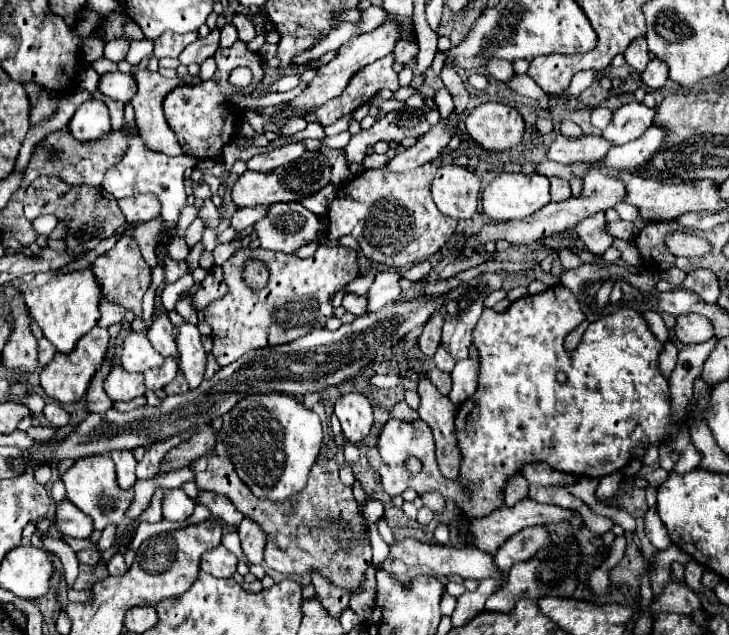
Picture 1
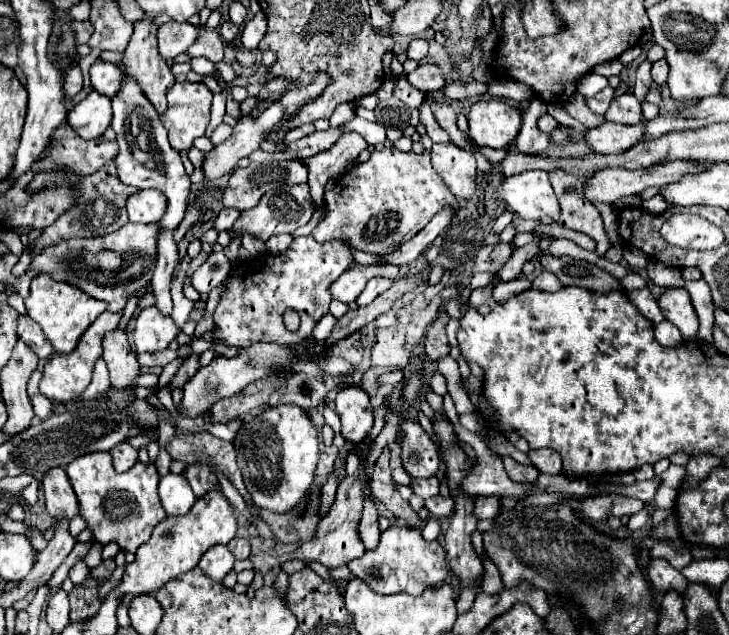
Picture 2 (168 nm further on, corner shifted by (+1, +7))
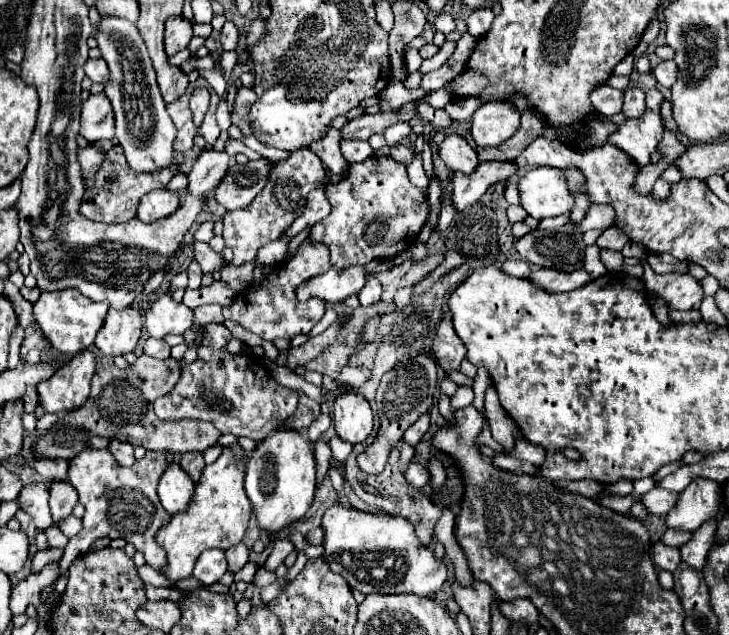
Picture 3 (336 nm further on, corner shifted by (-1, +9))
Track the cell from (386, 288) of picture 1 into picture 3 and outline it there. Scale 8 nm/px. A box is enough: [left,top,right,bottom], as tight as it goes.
[358,275,382,307]

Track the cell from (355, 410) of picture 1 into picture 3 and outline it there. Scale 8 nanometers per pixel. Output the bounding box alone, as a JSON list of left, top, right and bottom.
[334,391,374,445]

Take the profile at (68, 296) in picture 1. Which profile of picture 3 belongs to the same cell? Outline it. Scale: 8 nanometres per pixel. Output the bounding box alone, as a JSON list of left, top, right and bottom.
[34,289,110,357]

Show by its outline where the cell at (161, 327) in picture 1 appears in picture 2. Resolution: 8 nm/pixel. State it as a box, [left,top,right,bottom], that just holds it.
[112,61,192,315]

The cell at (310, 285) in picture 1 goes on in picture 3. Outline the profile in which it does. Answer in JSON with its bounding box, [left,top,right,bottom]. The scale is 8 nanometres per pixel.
[224,237,332,341]

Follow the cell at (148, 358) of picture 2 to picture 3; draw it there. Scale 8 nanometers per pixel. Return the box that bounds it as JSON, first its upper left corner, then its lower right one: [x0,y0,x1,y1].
[144,339,170,359]

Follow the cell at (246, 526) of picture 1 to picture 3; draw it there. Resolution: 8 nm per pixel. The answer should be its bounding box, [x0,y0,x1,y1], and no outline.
[226,543,250,573]

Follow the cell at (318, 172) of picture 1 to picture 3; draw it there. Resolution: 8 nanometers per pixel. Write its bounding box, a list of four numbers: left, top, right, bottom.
[216,159,274,211]

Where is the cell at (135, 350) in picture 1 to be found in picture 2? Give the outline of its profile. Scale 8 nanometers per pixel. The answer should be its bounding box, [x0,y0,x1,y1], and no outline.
[134,307,180,353]

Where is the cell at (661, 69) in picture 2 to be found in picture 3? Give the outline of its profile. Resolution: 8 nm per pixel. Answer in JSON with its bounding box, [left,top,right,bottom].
[652,61,678,87]

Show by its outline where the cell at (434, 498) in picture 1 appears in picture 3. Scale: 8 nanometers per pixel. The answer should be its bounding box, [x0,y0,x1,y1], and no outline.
[404,463,430,491]

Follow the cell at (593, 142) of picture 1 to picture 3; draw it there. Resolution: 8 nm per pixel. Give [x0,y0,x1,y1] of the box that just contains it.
[608,89,662,165]

